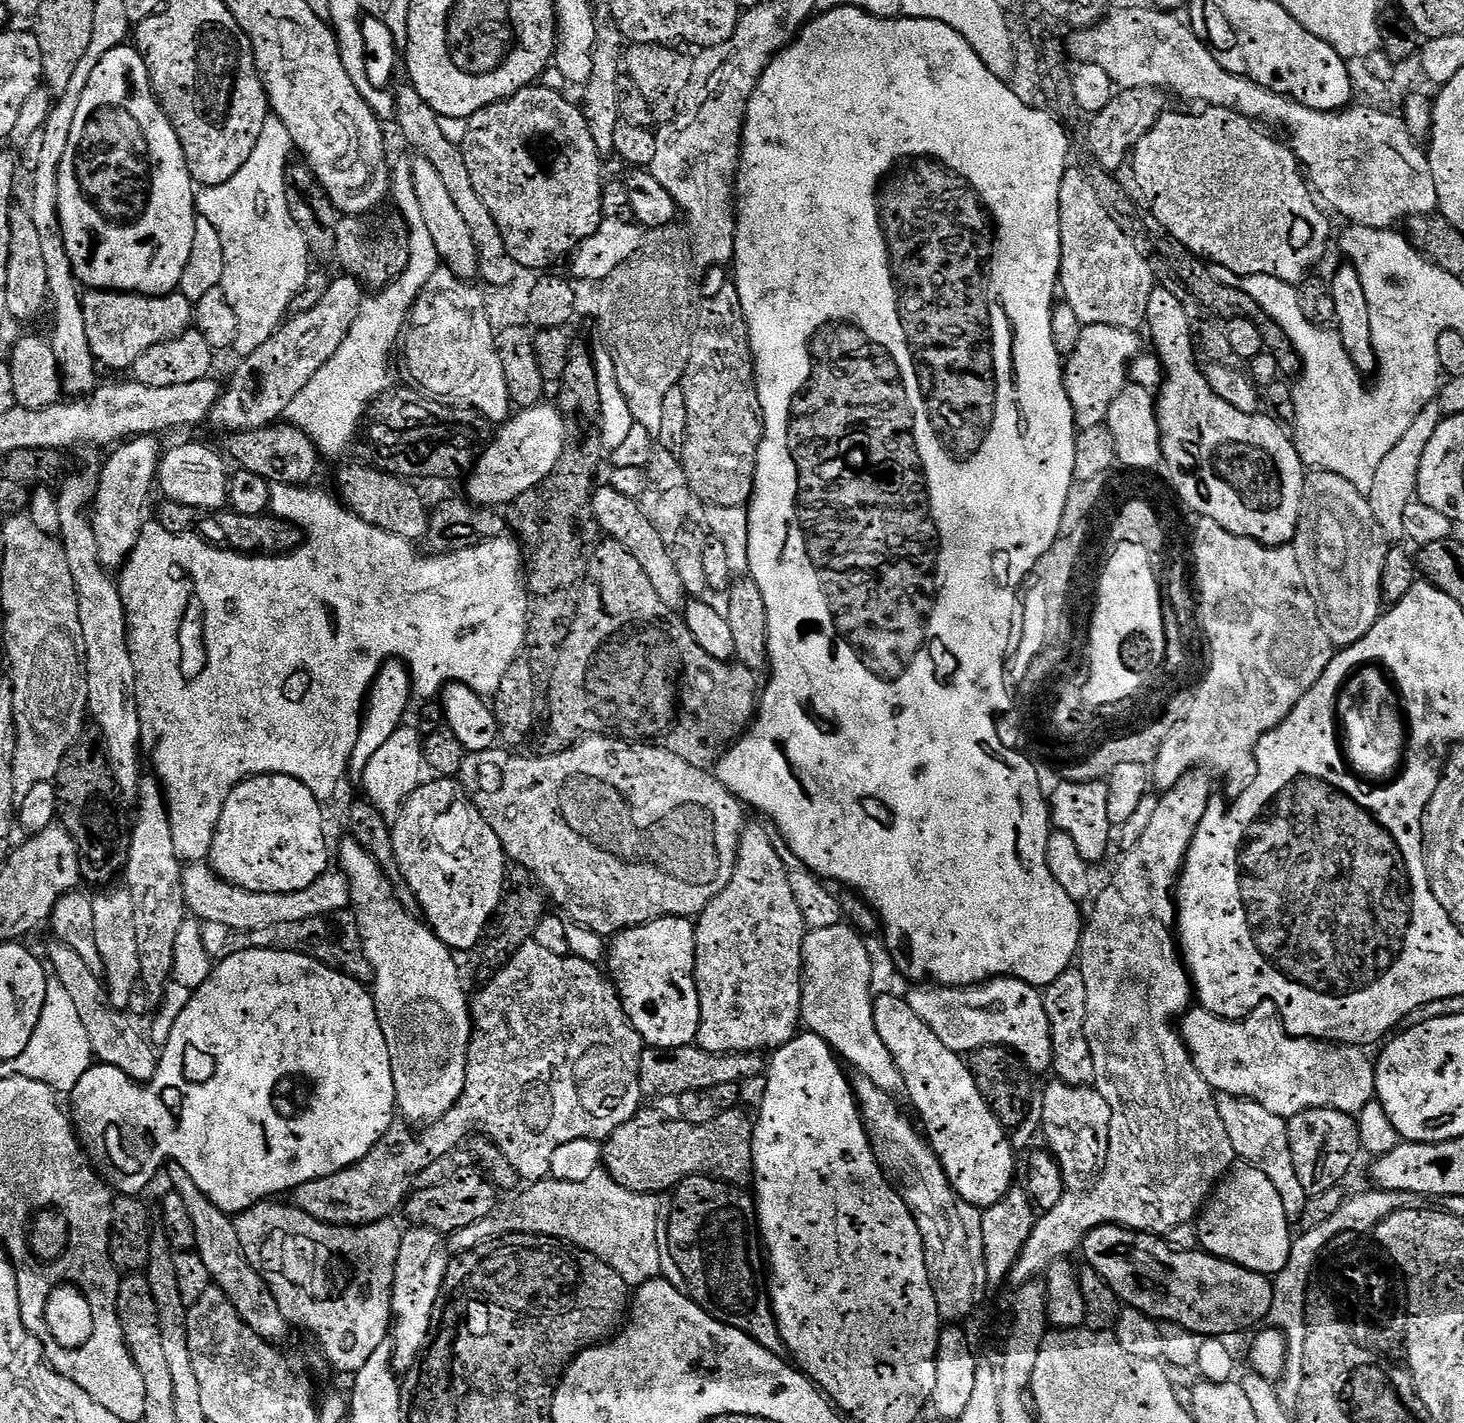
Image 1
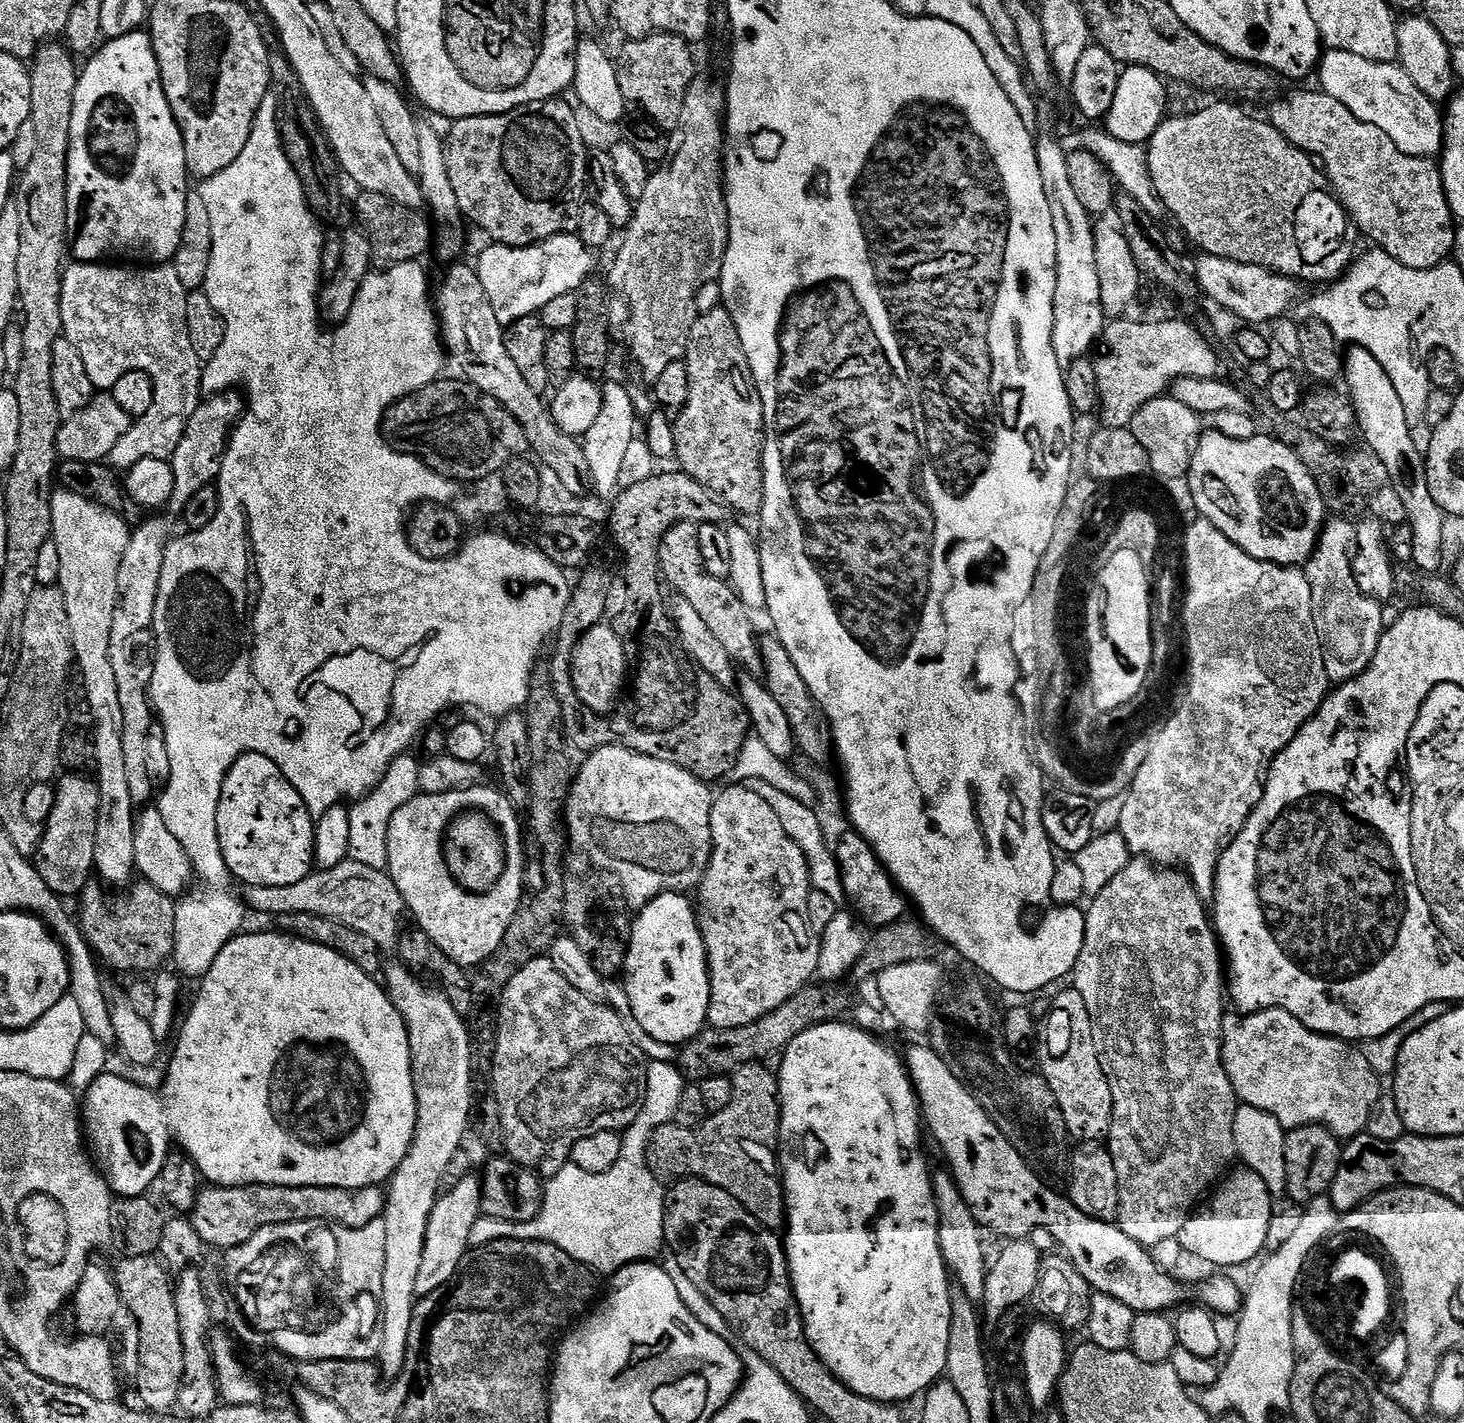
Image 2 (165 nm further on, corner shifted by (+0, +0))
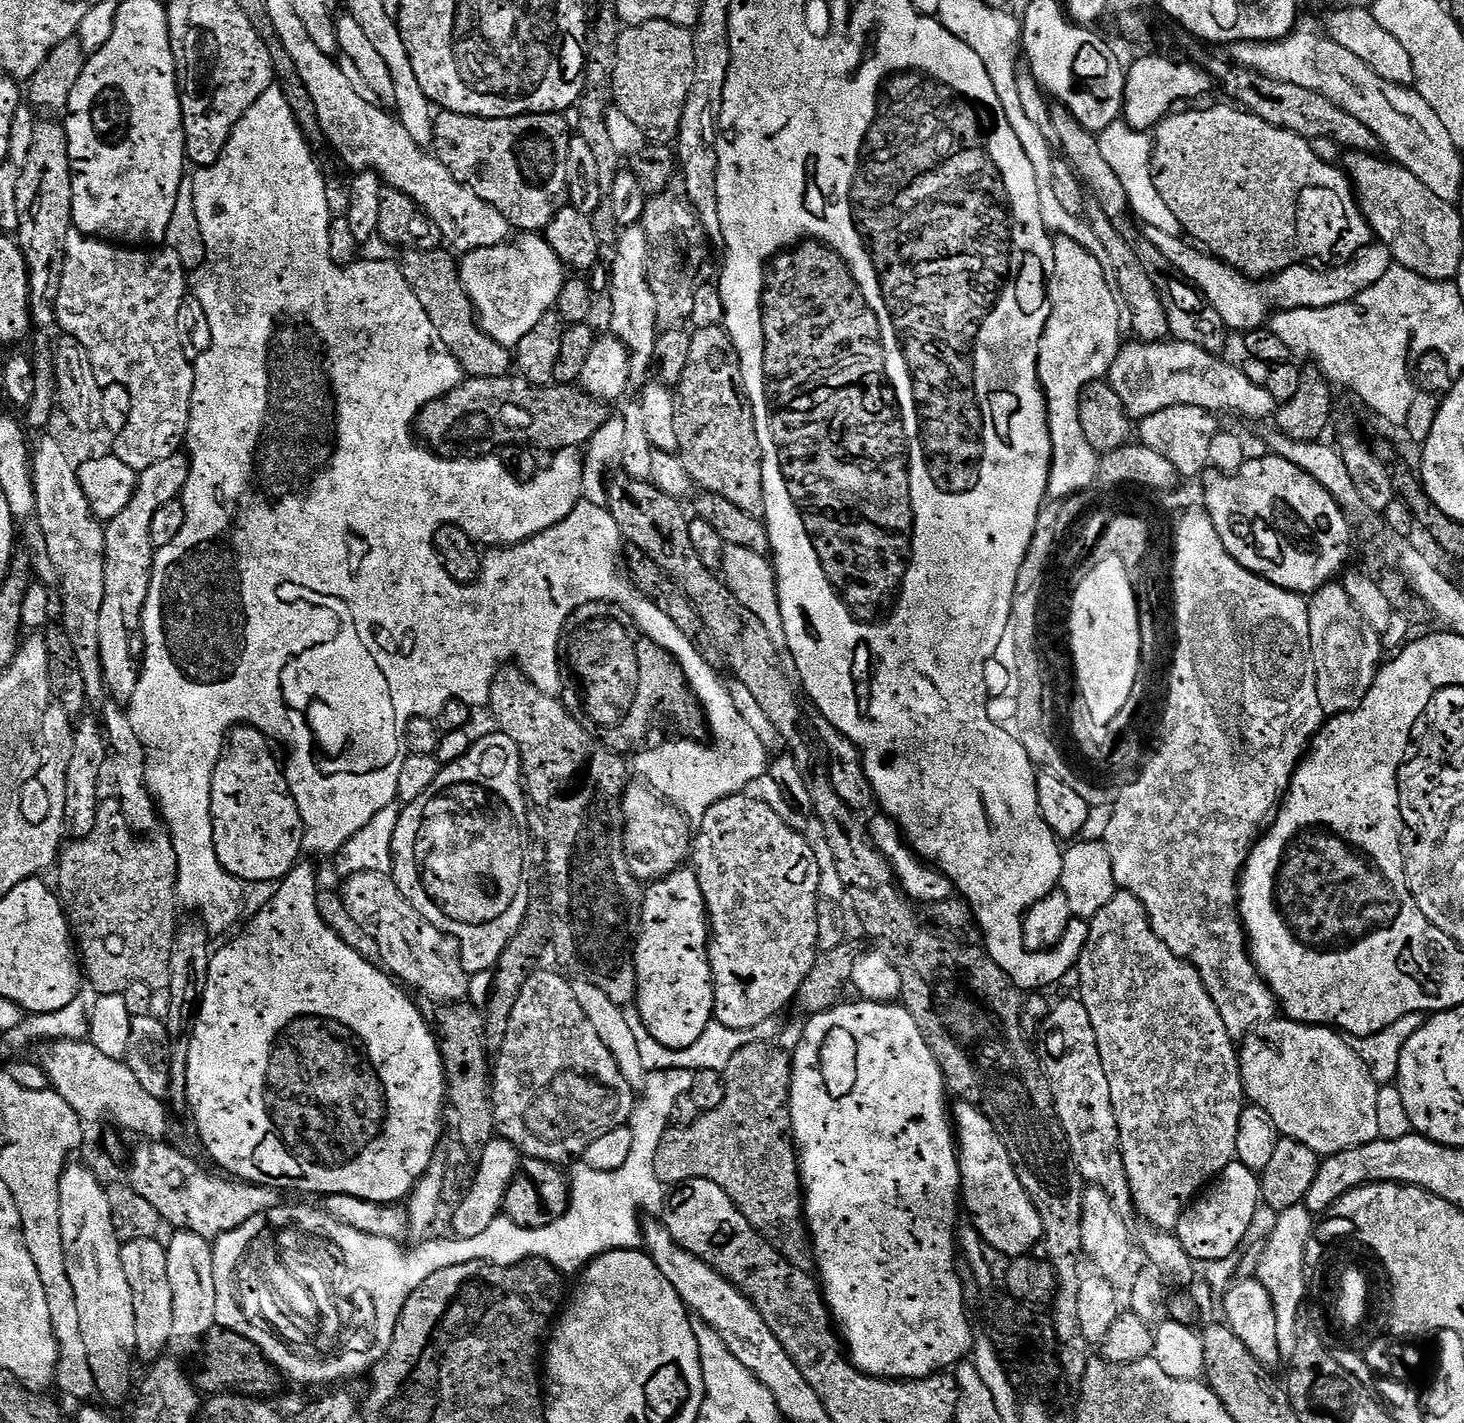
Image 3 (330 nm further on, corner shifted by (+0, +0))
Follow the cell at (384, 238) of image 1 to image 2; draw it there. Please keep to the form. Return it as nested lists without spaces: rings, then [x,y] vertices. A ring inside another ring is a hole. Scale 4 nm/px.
[[[361,191],[359,195],[360,197],[356,200],[357,221],[355,221],[355,223],[359,225],[369,240],[369,244],[372,247],[371,263],[375,265],[377,269],[392,268],[396,264],[411,264],[419,261],[421,259],[420,255],[422,255],[427,248],[429,251],[429,248],[434,242],[434,230],[427,219],[424,221],[423,218],[420,217],[421,213],[419,211],[404,208],[398,202],[386,198],[386,194],[374,194],[373,192]]]

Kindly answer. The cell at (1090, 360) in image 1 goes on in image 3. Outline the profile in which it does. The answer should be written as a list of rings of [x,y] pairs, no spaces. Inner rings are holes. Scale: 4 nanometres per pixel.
[[[1175,338],[1154,341],[1152,343],[1125,343],[1117,352],[1108,375],[1107,383],[1122,398],[1124,411],[1132,418],[1143,418],[1158,414],[1170,406],[1198,406],[1213,414],[1237,412],[1240,416],[1249,416],[1252,420],[1262,420],[1277,411],[1274,398],[1262,386],[1254,386],[1246,378],[1243,367],[1227,364],[1215,352],[1182,342]]]

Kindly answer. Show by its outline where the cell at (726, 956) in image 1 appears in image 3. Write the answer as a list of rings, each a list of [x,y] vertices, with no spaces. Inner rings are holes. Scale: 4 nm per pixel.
[[[745,794],[728,796],[725,800],[710,806],[703,816],[699,817],[700,832],[695,833],[691,855],[696,856],[694,871],[696,879],[700,881],[700,888],[704,891],[704,902],[710,917],[710,940],[708,945],[708,961],[712,967],[712,986],[716,990],[716,1010],[714,1020],[722,1026],[728,1026],[732,1030],[749,1030],[752,1026],[758,1026],[766,1019],[779,1017],[787,1004],[791,1005],[796,998],[796,991],[802,986],[806,974],[814,966],[821,947],[818,934],[818,918],[816,917],[816,905],[819,897],[819,866],[815,852],[808,839],[795,832],[787,822],[779,817],[766,802],[757,797],[748,797]]]

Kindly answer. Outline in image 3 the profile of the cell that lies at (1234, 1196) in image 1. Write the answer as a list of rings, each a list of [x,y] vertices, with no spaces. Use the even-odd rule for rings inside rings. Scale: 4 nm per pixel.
[[[1230,1163],[1216,1177],[1211,1187],[1184,1209],[1174,1233],[1192,1261],[1224,1262],[1227,1256],[1237,1255],[1236,1247],[1247,1241],[1248,1231],[1258,1220],[1256,1211],[1262,1208],[1260,1182],[1261,1177],[1244,1164]]]

